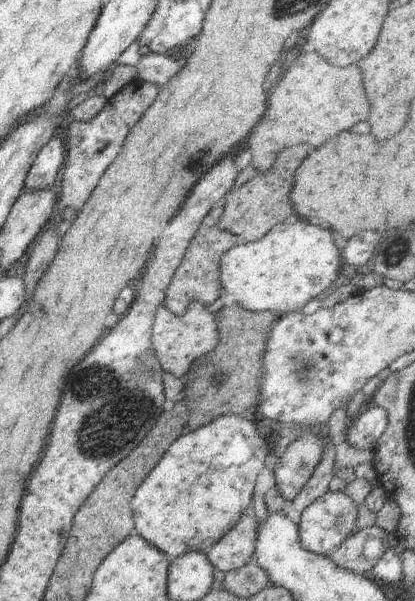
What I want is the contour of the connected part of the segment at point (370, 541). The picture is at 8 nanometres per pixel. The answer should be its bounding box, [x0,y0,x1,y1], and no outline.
[329,524,389,574]

